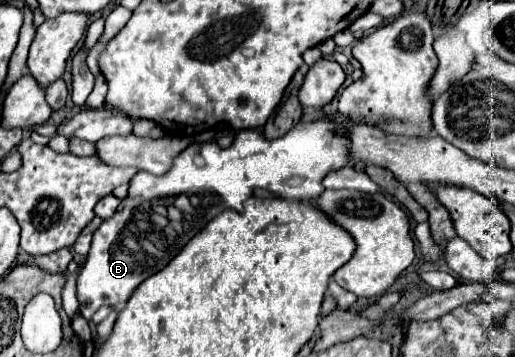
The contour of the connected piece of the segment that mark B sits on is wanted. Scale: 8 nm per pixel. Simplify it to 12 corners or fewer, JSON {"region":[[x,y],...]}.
{"region":[[338,111],[190,145],[96,229],[80,315],[126,303],[224,209],[318,197],[352,163]]}

